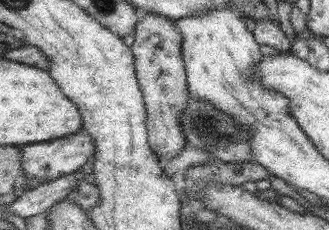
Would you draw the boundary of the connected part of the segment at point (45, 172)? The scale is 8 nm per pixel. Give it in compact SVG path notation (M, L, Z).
M87 130L43 143L19 146L24 173L29 177L53 181L79 172L96 152L94 137Z

